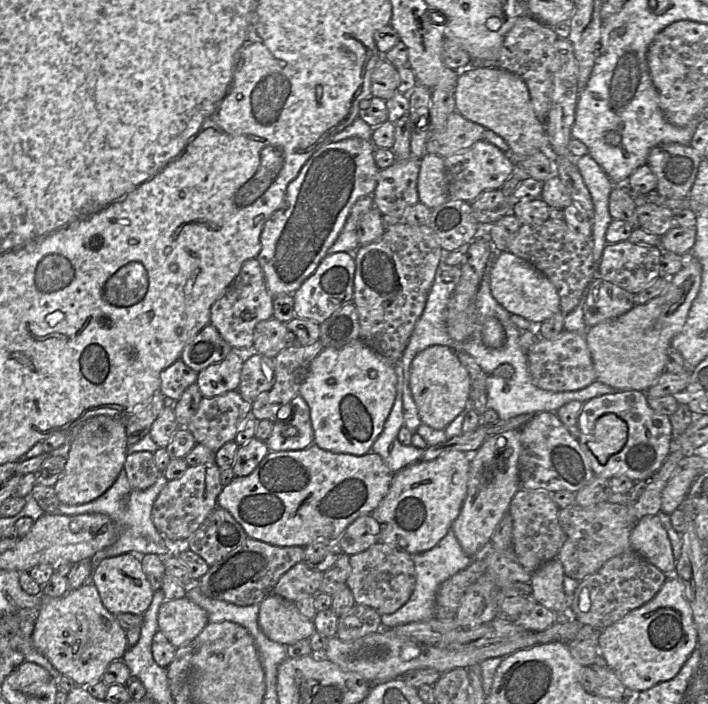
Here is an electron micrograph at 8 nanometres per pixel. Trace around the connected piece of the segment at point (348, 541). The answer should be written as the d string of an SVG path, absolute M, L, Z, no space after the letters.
M372 514L355 519L340 539L340 547L348 556L356 555L380 542L381 526Z

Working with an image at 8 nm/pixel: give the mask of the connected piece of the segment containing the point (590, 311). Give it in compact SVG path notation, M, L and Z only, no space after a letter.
M600 277L594 278L586 289L583 307L587 327L627 313L635 306L634 295Z

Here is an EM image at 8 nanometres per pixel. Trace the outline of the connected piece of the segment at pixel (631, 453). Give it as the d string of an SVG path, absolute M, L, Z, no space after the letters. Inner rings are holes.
M636 390L616 391L586 401L579 420L580 436L578 442L586 454L595 476L611 479L626 476L634 482L642 481L660 469L670 454L672 425L666 415L655 412L648 404L645 392ZM605 414L615 414L626 422L628 439L623 449L612 455L607 462L600 462L590 446L596 421Z

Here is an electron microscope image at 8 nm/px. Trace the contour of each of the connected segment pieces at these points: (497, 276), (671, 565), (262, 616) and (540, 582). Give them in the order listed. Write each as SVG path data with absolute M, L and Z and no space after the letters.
M503 251L491 271L491 293L509 313L540 325L561 311L558 291L553 283L526 260Z
M658 515L637 521L630 534L631 548L668 575L675 575L675 559L667 531Z
M275 593L259 603L258 624L267 638L284 646L308 640L316 631L313 622L299 612L294 602Z
M556 558L532 573L530 584L535 601L557 613L569 613L571 600L564 590L564 568Z

